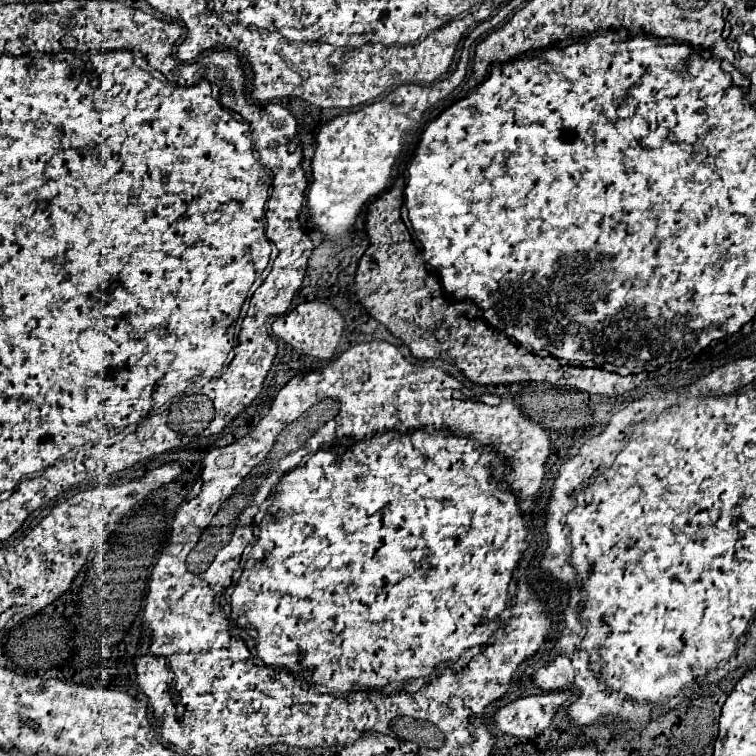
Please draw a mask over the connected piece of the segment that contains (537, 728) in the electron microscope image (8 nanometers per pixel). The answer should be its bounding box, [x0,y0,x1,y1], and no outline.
[494,691,572,737]

